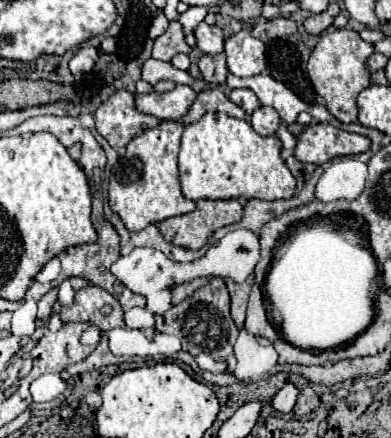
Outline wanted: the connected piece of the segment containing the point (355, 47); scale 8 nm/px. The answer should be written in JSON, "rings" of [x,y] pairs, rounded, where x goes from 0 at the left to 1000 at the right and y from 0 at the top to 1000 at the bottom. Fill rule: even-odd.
{"rings":[[[870,64],[829,78],[788,137],[788,178],[813,219],[829,224],[839,256],[875,283],[910,279],[910,219],[946,192],[946,164],[931,142],[957,119],[951,100],[921,91],[905,68]]]}

